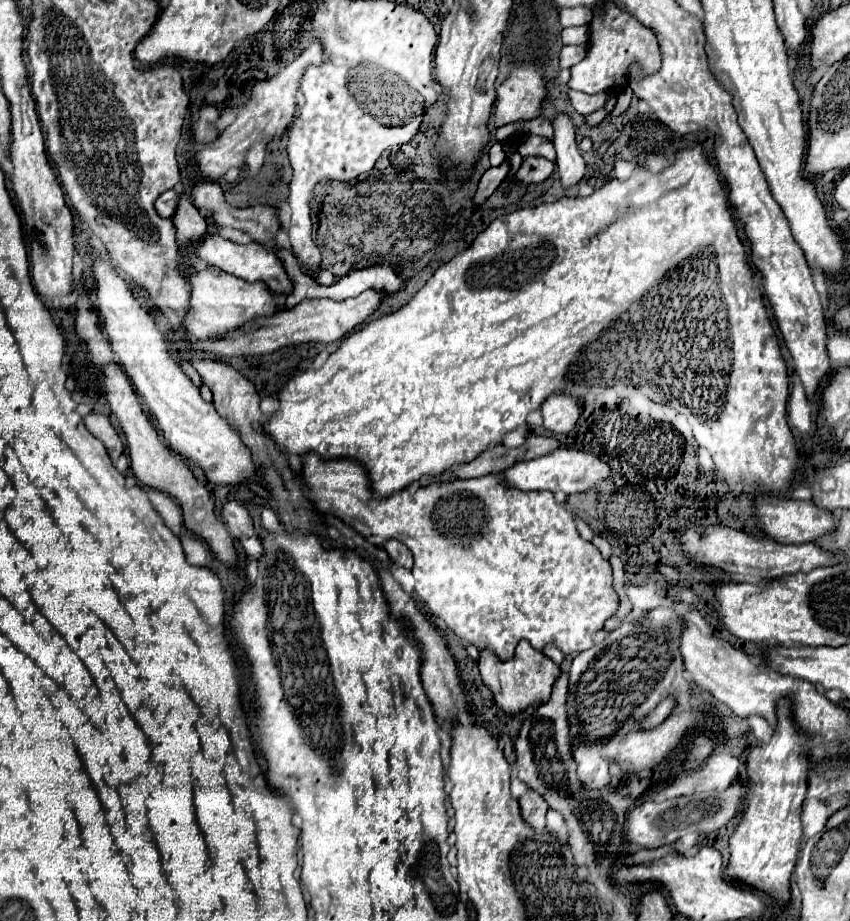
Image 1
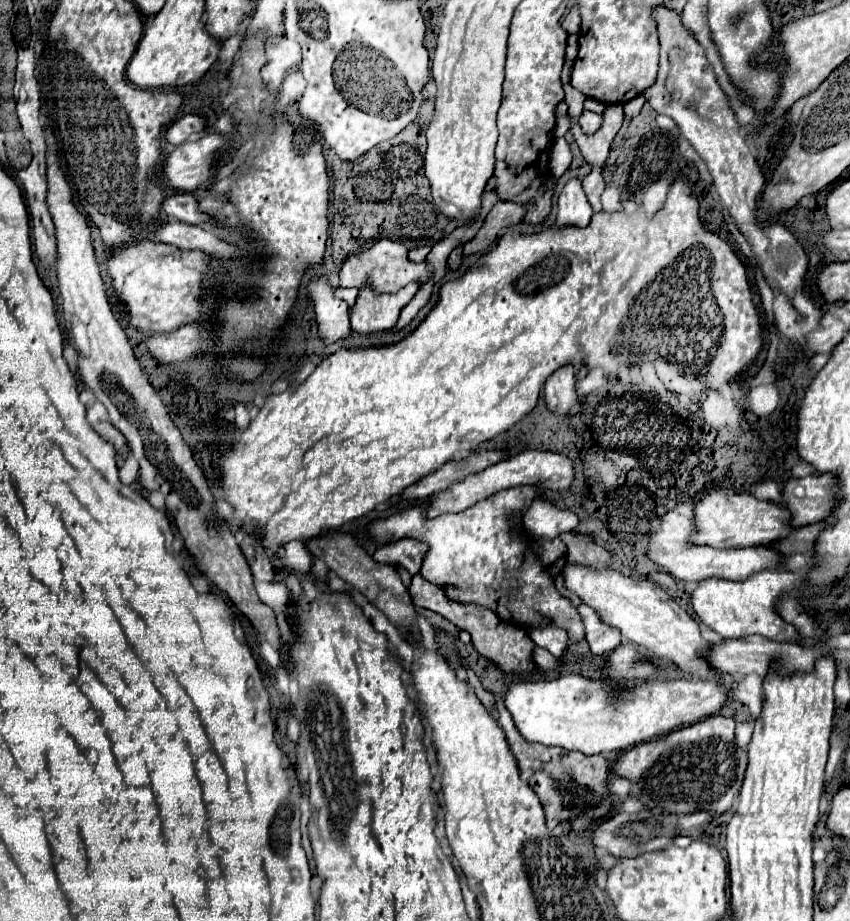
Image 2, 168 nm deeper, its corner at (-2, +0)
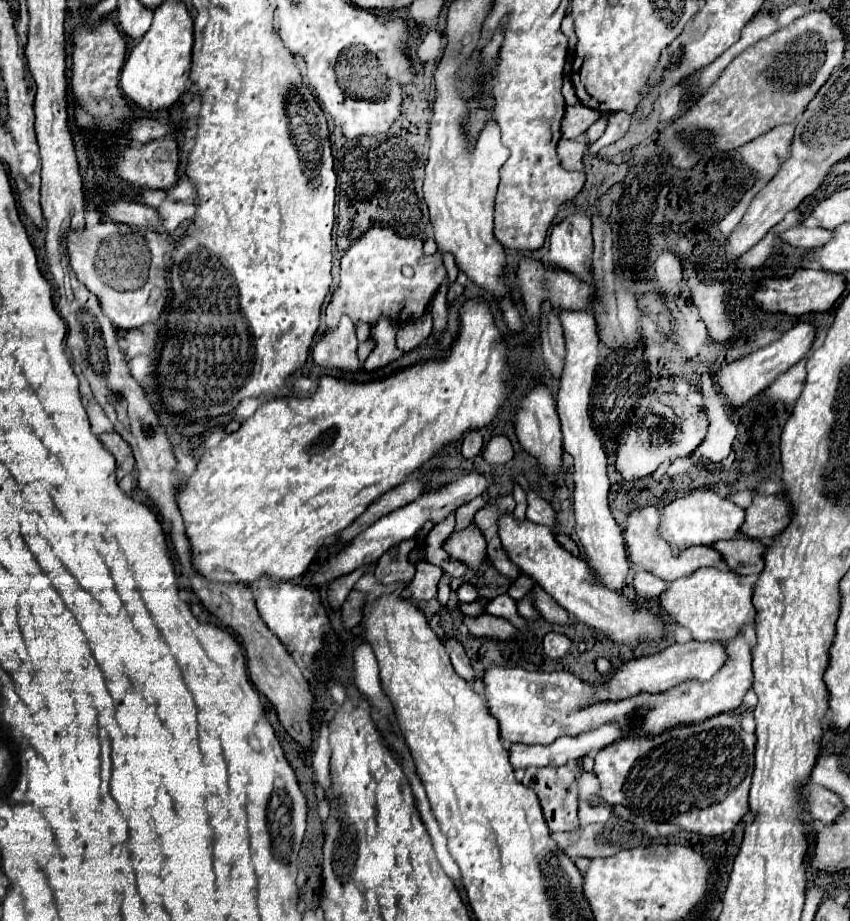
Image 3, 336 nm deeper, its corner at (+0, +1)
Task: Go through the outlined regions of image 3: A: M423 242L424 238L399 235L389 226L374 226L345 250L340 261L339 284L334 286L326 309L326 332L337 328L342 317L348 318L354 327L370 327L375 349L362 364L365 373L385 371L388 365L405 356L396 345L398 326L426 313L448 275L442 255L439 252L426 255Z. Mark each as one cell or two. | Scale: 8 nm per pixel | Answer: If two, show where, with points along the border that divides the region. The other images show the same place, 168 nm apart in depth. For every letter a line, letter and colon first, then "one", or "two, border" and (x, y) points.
A: two, border (397, 326), (391, 321), (380, 320), (370, 328)

